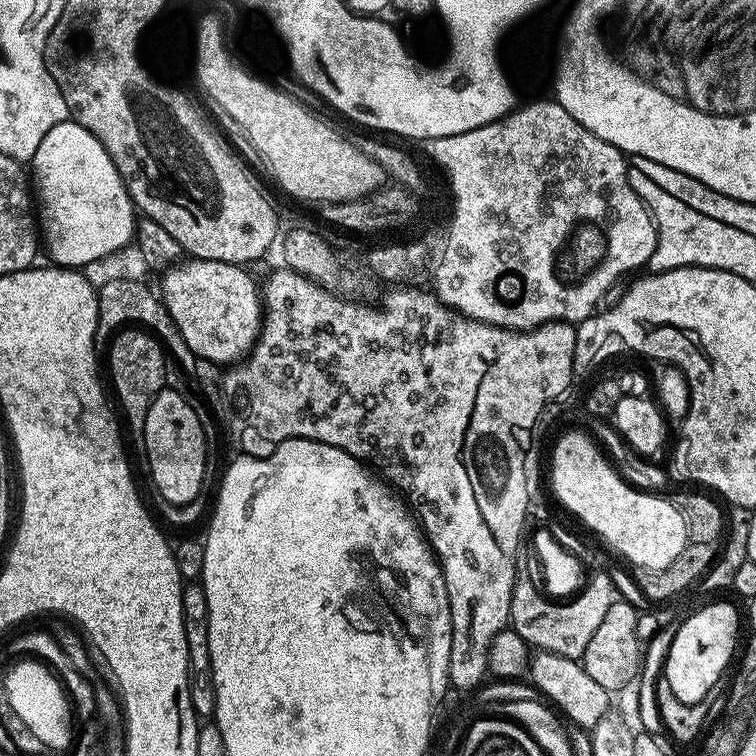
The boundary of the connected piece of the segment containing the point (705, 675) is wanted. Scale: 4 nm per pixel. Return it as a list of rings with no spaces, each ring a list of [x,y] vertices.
[[[708,604],[705,608],[700,608],[688,621],[684,622],[677,630],[669,648],[668,656],[664,660],[662,679],[670,682],[670,690],[674,690],[677,698],[682,698],[682,702],[693,704],[699,700],[708,700],[708,691],[720,680],[720,675],[733,663],[738,652],[738,640],[736,635],[742,628],[742,616],[736,613],[736,608],[732,604]]]

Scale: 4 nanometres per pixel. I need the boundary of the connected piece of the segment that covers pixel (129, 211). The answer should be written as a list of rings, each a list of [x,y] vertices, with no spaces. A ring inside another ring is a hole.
[[[75,119],[54,126],[38,142],[30,172],[38,197],[38,228],[53,265],[84,270],[87,264],[104,260],[133,243],[138,212],[132,196],[102,142]]]

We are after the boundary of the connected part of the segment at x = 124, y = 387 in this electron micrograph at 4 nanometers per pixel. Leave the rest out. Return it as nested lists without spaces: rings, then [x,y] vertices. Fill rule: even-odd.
[[[121,330],[112,337],[106,351],[108,351],[108,372],[112,375],[112,384],[116,387],[116,396],[120,399],[121,406],[124,407],[124,416],[136,434],[143,433],[146,410],[152,399],[160,393],[160,389],[166,384],[166,380],[164,380],[165,349],[162,347],[161,341],[147,331]]]

